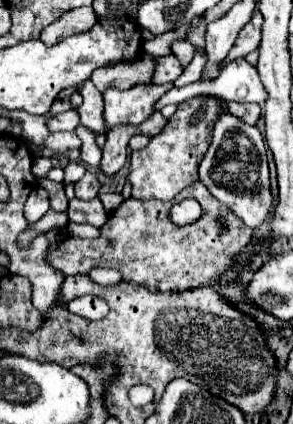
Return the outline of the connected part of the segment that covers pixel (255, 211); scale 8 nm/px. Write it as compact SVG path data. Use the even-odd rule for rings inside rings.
M227 110L219 114L213 128L213 142L199 164L199 180L225 206L229 206L251 230L261 226L273 206L269 190L267 148L257 126L249 126Z

